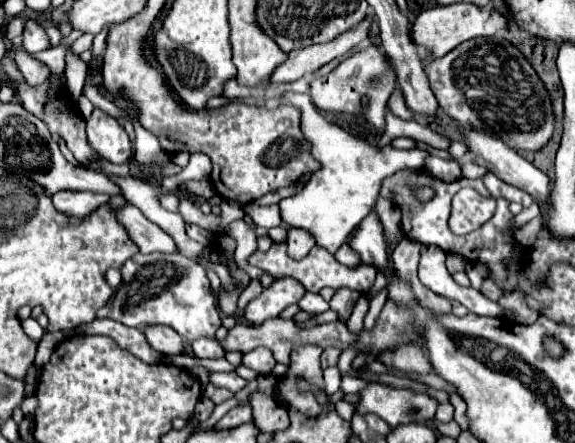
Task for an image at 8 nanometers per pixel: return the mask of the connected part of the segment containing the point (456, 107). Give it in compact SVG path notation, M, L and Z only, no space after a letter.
M503 37L471 39L425 65L439 107L457 123L501 139L511 149L535 151L553 135L553 107L535 69Z

